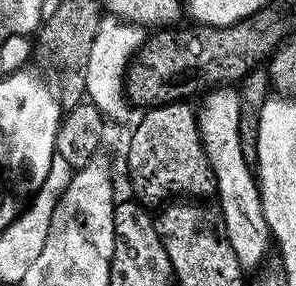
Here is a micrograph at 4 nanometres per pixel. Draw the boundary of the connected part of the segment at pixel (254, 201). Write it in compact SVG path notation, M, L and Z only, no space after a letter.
M215 86L208 92L211 93L204 98L203 109L200 107L197 115L199 133L203 138L209 166L213 166L215 175L217 207L219 213L223 215L225 234L229 238L229 246L233 246L233 254L237 254L237 262L241 262L245 270L255 270L266 261L263 259L266 258L267 251L272 251L273 239L270 228L265 222L265 214L261 210L256 173L241 154L238 94L231 86Z

